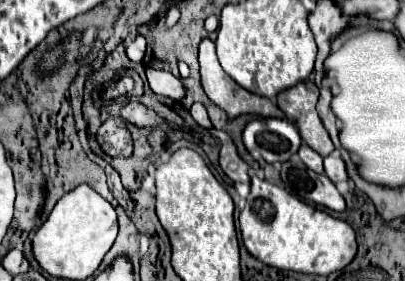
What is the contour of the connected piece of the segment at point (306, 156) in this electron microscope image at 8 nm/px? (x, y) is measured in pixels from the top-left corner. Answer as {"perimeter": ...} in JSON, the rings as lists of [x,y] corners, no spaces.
{"perimeter":[[[301,145],[301,149],[299,149],[299,157],[301,157],[301,161],[311,169],[311,171],[315,171],[315,173],[323,173],[323,157],[319,155],[319,153],[315,153],[309,145]]]}

